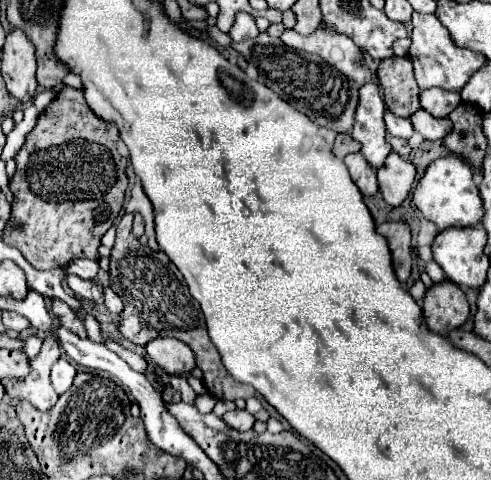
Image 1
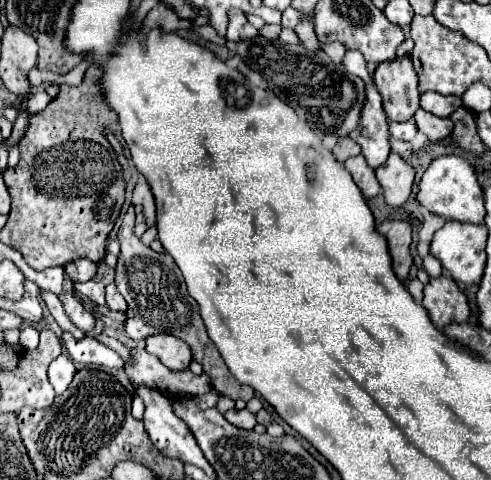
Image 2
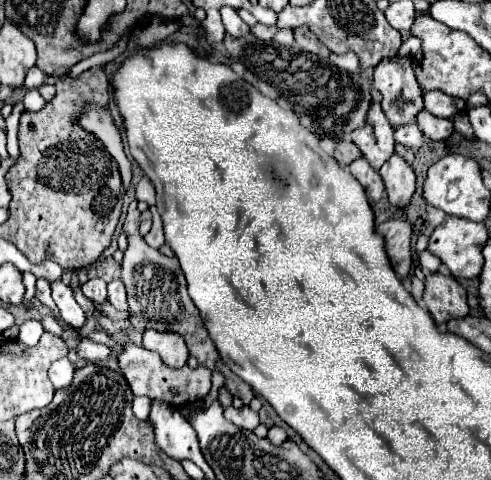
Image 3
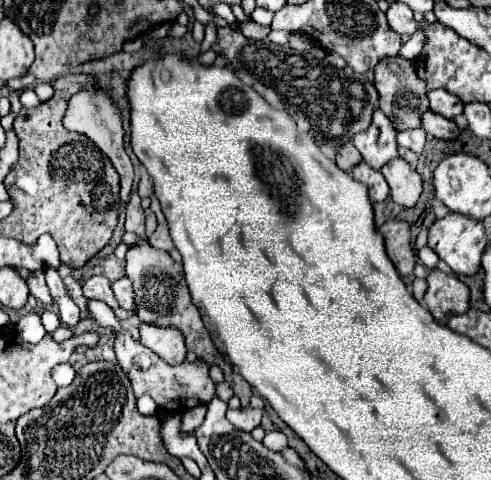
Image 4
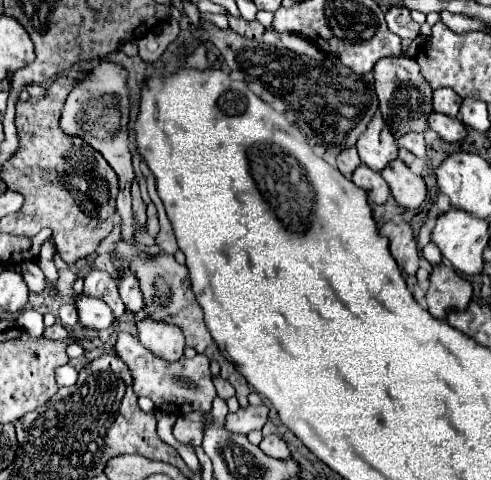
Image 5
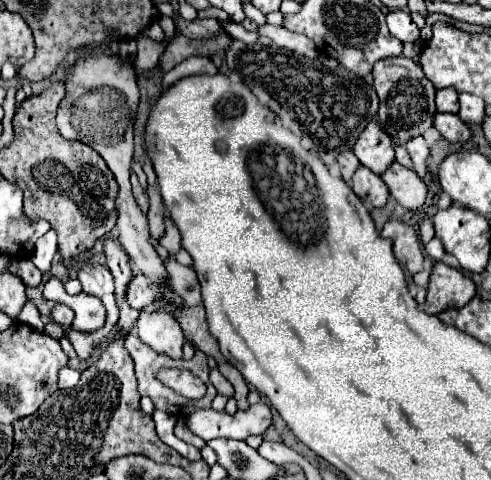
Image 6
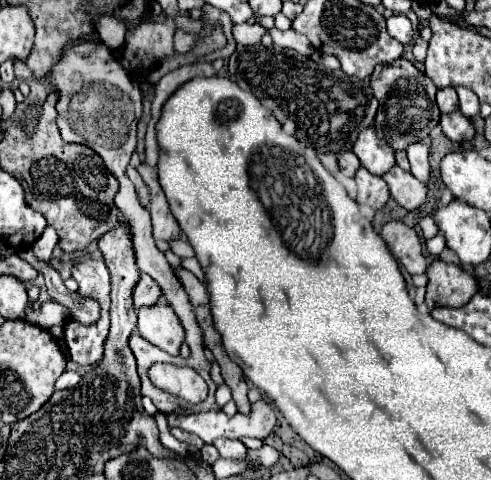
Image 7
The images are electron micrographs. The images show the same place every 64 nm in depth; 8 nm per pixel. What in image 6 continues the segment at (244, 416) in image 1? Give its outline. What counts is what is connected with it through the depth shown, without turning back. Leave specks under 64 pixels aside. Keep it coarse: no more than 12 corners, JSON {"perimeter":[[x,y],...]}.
{"perimeter":[[264,402],[238,410],[196,410],[186,428],[206,442],[264,434],[272,412]]}

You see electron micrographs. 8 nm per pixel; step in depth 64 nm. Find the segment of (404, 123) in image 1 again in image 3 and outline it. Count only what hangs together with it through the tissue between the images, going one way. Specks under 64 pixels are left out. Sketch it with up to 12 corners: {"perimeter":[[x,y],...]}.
{"perimeter":[[418,124],[396,128],[398,144],[418,150],[424,132]]}

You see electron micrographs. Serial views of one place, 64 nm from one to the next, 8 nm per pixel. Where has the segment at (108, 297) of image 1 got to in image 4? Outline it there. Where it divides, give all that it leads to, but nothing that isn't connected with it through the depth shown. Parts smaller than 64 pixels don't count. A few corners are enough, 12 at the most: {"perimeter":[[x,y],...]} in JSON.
{"perimeter":[[128,276],[112,284],[114,296],[124,310],[136,310]]}

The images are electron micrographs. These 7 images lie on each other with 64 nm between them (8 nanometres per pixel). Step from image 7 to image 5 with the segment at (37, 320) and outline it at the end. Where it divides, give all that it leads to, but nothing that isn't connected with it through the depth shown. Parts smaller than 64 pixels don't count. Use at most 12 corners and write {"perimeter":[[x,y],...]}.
{"perimeter":[[72,304],[58,308],[58,320],[66,328],[76,326],[78,312]]}

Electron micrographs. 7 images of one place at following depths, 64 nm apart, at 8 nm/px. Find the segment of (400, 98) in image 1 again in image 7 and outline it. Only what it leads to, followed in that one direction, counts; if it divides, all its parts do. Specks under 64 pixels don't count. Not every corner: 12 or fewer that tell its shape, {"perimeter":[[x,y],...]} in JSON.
{"perimeter":[[398,58],[370,76],[376,134],[394,150],[440,122],[438,88]]}

